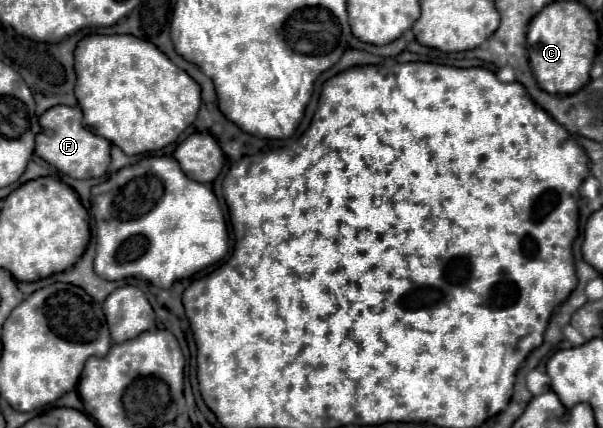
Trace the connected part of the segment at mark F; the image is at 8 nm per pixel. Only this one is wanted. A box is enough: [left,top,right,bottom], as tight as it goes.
[36,106,110,178]

